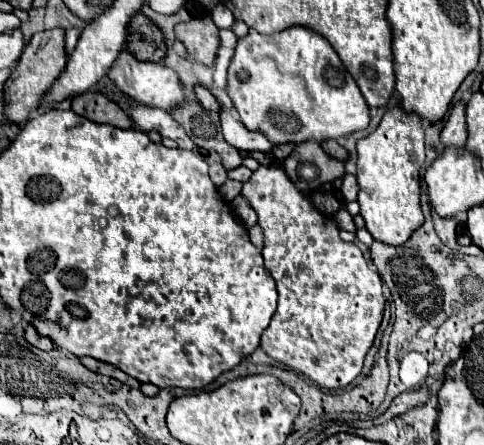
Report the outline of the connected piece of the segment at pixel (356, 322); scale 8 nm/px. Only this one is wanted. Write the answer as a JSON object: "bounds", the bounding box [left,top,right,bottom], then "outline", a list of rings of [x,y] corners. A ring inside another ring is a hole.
{"bounds":[241,165,383,389],"outline":[[[259,165],[251,179],[243,183],[241,195],[249,201],[257,213],[257,225],[263,229],[265,269],[277,283],[279,305],[269,323],[269,329],[261,335],[261,349],[275,361],[289,369],[309,377],[323,389],[347,387],[363,369],[363,359],[373,345],[375,333],[383,319],[383,283],[379,273],[365,261],[361,249],[355,243],[345,243],[339,237],[335,221],[319,213],[311,201],[287,179],[279,165]]]}

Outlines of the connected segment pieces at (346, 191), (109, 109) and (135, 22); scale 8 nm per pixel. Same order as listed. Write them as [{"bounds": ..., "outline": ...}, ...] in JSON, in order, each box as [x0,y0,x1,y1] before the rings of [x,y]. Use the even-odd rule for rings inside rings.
[{"bounds":[341,175,359,201],"outline":[[[345,175],[345,177],[343,177],[343,187],[341,187],[345,201],[355,201],[355,199],[357,199],[357,189],[359,189],[359,187],[357,187],[355,177],[353,177],[353,175]]]},{"bounds":[71,91,131,129],"outline":[[[93,91],[75,95],[71,99],[71,109],[77,115],[87,117],[87,119],[97,121],[97,123],[109,123],[109,125],[121,127],[121,129],[129,129],[131,127],[129,117],[121,111],[121,107],[115,101],[107,99],[105,95],[93,93]]]},{"bounds":[127,13,165,63],"outline":[[[135,13],[127,27],[127,51],[141,61],[159,63],[165,55],[165,39],[157,25],[153,25],[143,13]]]}]

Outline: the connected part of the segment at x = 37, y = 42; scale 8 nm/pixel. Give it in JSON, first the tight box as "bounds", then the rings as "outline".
{"bounds":[3,29,67,123],"outline":[[[49,29],[35,33],[27,47],[23,49],[23,55],[15,69],[11,71],[9,79],[5,81],[5,91],[3,91],[3,105],[5,105],[5,117],[11,123],[23,123],[29,119],[31,111],[43,101],[43,95],[51,89],[51,85],[57,81],[61,71],[65,69],[67,57],[65,57],[65,31],[63,29]]]}

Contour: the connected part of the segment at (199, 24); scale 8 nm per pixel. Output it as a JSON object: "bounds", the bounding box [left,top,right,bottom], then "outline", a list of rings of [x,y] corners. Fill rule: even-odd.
{"bounds":[175,10,219,67],"outline":[[[211,10],[204,17],[175,25],[175,35],[185,45],[189,61],[213,67],[219,47],[219,29],[213,23]]]}

